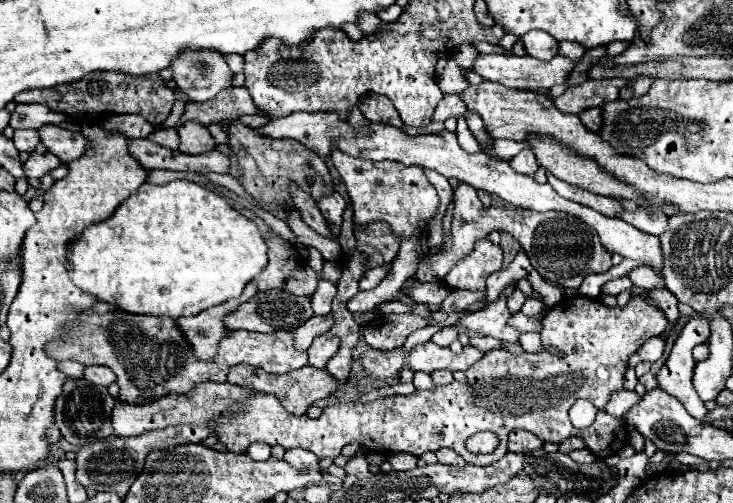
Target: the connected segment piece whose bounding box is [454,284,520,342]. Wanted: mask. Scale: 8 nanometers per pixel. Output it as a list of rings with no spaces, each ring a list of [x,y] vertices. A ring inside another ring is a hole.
[[[516,284],[508,286],[500,294],[500,298],[492,302],[488,308],[462,316],[454,326],[462,326],[468,332],[474,332],[480,336],[492,336],[492,338],[506,340],[506,342],[518,342],[520,334],[506,324],[506,320],[510,318],[510,312],[506,308],[506,296],[510,296],[514,290],[516,290]]]

